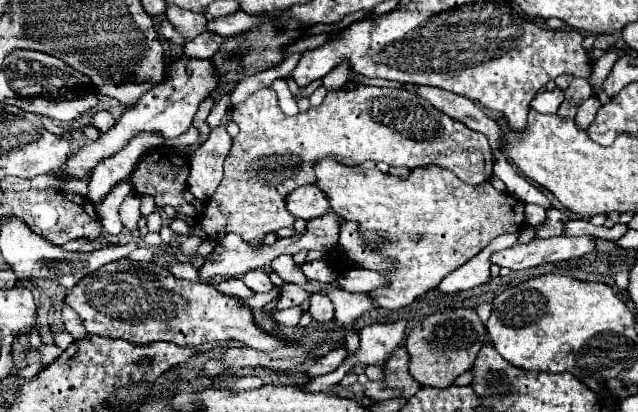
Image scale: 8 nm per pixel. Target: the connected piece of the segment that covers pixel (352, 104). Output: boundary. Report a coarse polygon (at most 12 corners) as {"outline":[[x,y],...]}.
{"outline":[[409,90],[233,108],[225,176],[181,250],[293,226],[287,192],[335,158],[493,174],[487,138]]}

